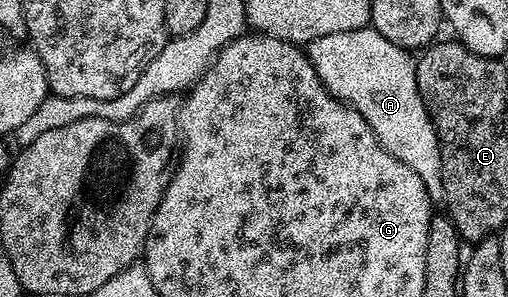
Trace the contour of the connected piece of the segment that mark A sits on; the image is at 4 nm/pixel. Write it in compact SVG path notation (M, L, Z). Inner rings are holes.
M366 25L347 33L327 33L327 37L315 37L315 41L307 45L307 54L315 73L319 73L321 84L332 95L356 109L363 117L363 121L371 125L383 149L387 149L387 153L399 157L403 165L408 165L409 168L415 169L415 173L419 173L434 208L444 208L447 201L447 189L443 189L443 161L433 122L427 113L423 97L419 97L417 59L399 45L391 45L391 41L387 41L387 37L383 37L383 33L376 31L372 25Z

